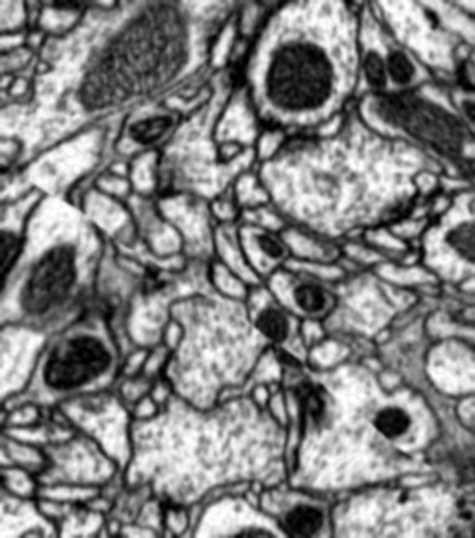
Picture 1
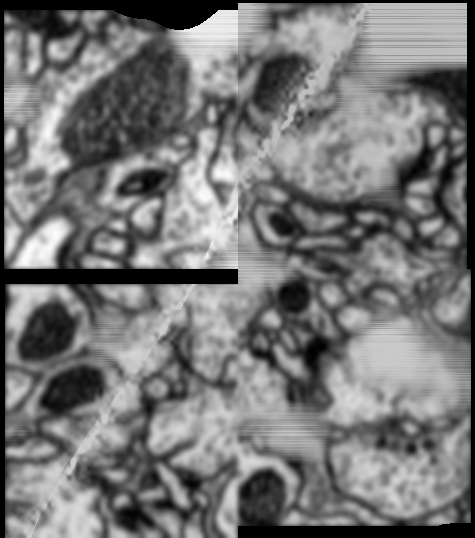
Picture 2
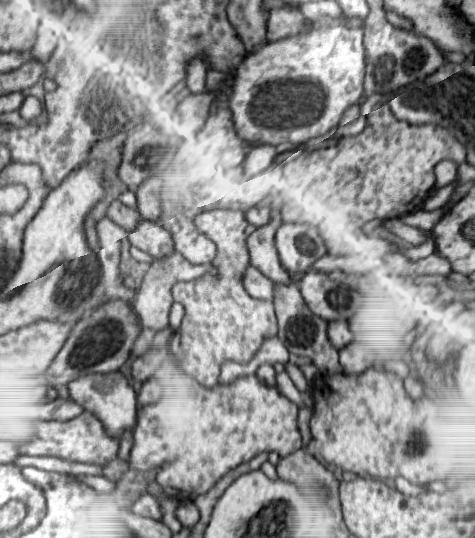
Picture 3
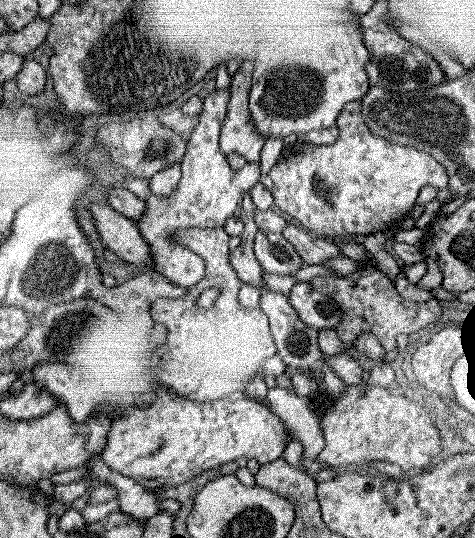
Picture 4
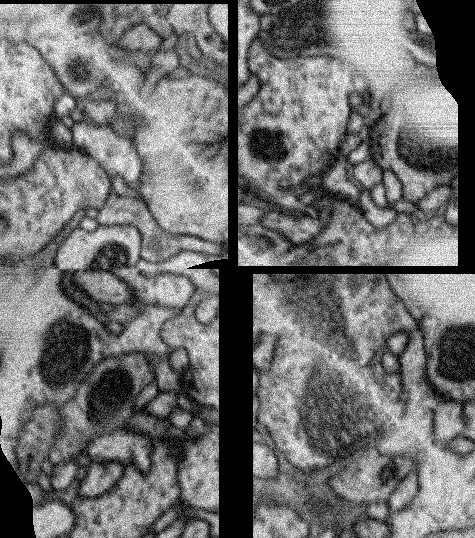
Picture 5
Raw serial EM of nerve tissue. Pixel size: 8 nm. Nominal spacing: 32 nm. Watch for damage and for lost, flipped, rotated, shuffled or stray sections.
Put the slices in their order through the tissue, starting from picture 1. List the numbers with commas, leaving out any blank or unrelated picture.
1, 3, 2, 4, 5

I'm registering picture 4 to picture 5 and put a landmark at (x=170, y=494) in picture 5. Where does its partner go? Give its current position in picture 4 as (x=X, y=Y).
(x=93, y=450)

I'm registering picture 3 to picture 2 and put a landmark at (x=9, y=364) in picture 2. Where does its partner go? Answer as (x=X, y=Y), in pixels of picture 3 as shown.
(x=37, y=320)

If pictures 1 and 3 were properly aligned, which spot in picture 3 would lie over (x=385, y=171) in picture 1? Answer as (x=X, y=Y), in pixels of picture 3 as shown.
(x=408, y=161)

